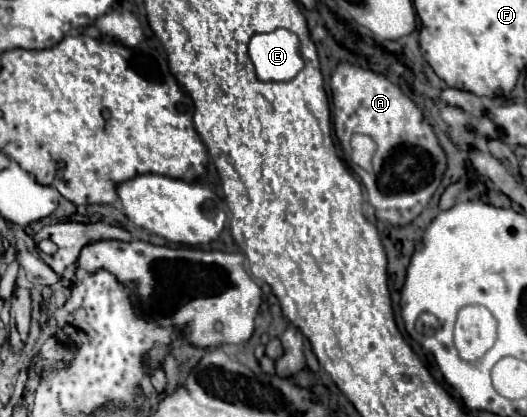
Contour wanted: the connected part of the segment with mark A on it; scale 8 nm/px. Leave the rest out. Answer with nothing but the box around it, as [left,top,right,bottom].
[330,63,446,227]

